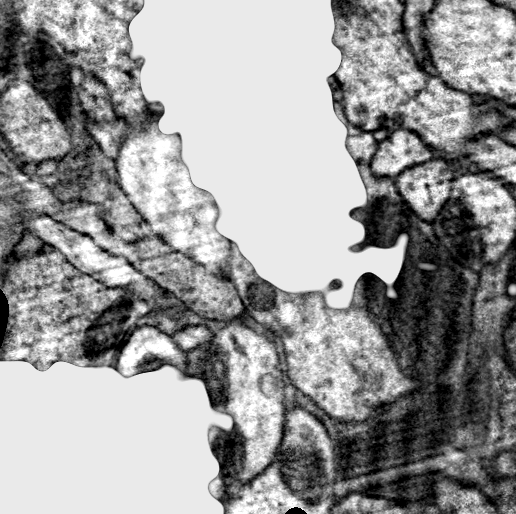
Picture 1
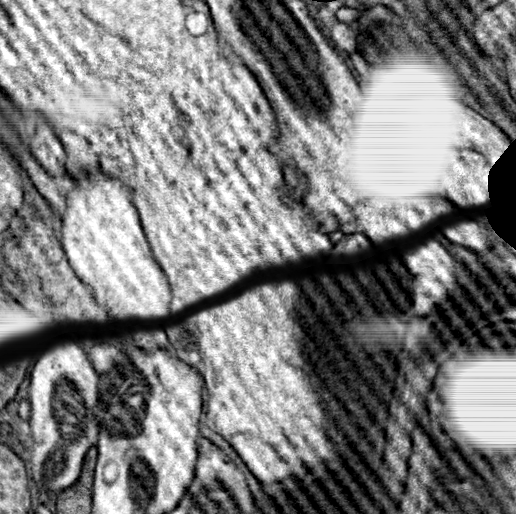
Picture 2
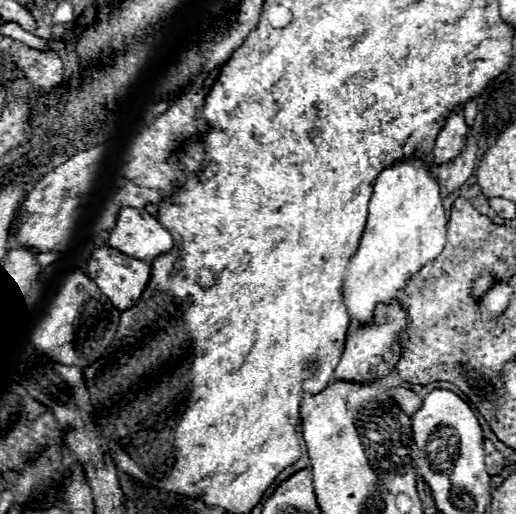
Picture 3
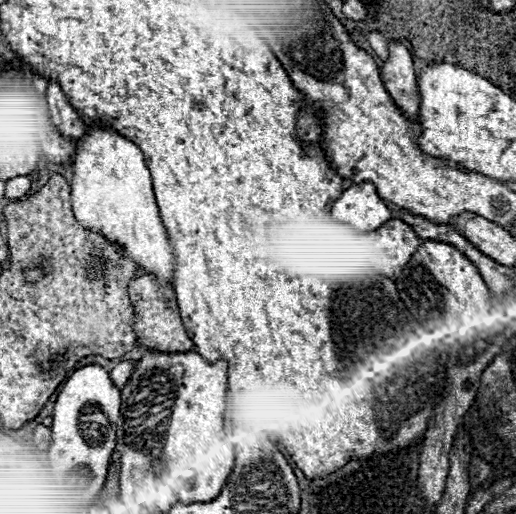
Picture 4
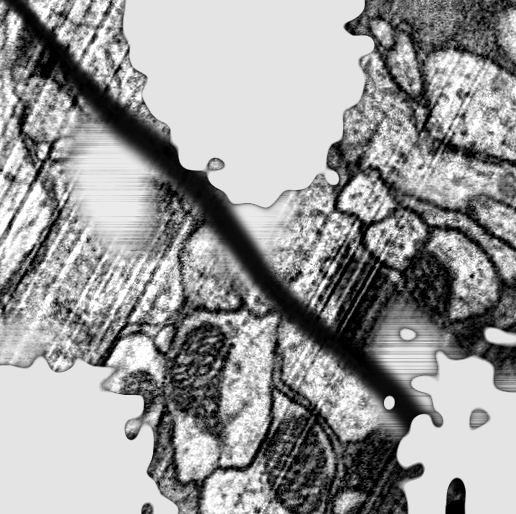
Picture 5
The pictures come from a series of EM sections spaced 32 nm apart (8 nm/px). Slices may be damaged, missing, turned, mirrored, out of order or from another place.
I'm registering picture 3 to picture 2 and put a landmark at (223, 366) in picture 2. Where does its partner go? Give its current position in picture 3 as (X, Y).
(278, 394)

